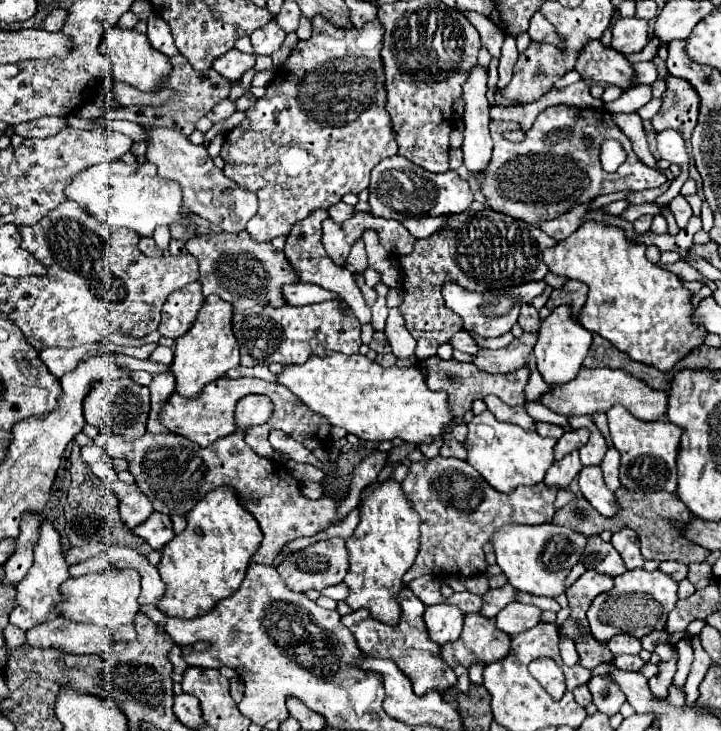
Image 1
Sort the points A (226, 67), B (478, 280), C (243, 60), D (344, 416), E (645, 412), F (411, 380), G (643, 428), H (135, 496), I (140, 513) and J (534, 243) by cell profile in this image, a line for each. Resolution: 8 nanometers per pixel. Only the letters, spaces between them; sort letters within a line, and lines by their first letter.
A C
B J
D F
E
G
H I

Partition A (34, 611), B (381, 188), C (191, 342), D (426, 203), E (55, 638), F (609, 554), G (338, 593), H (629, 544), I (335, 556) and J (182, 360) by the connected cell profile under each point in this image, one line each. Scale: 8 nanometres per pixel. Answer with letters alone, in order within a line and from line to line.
A
B D
C J
E
F
G
H
I

